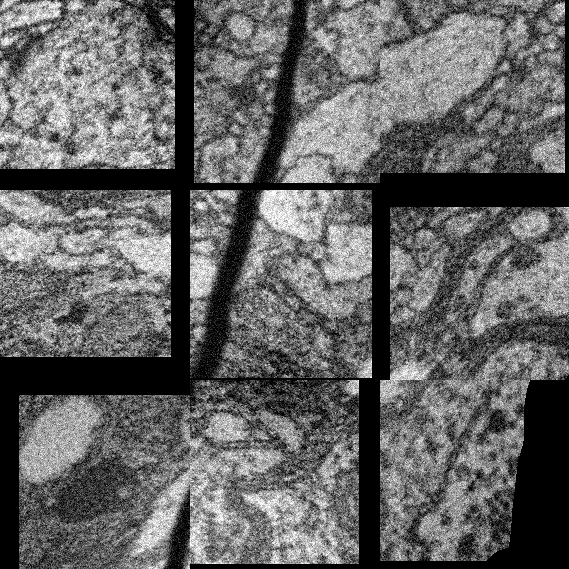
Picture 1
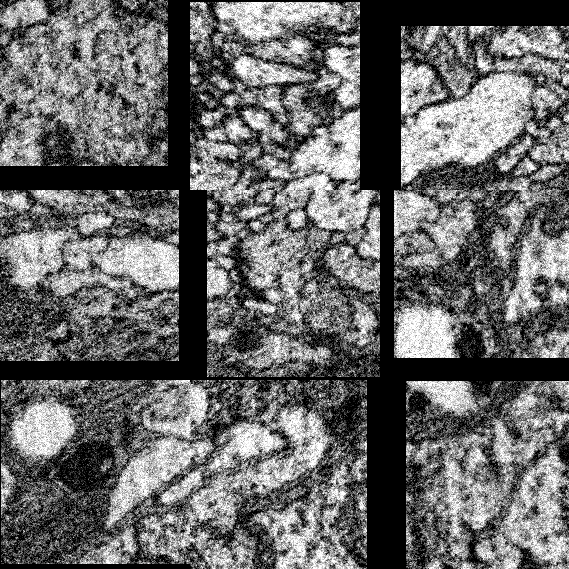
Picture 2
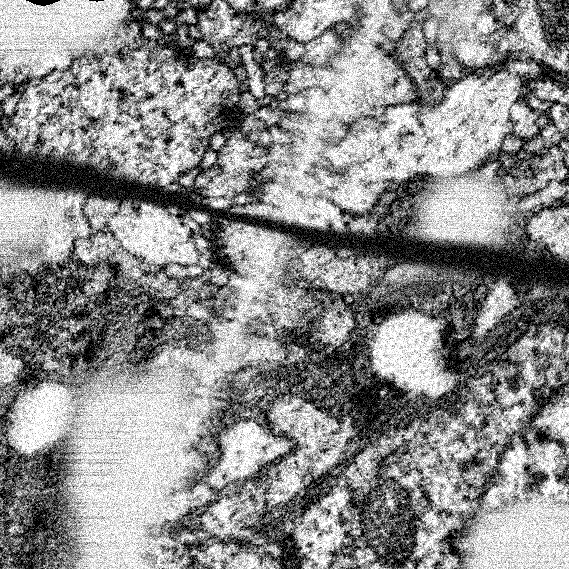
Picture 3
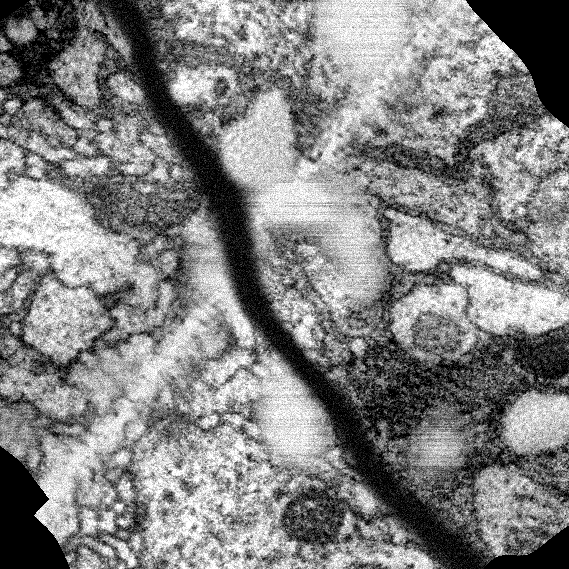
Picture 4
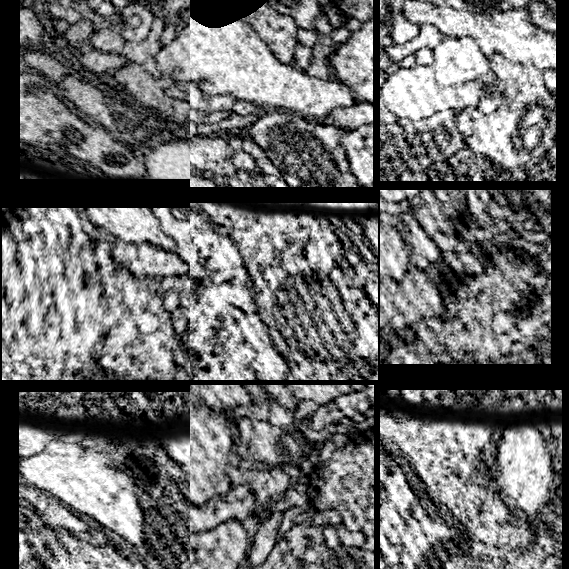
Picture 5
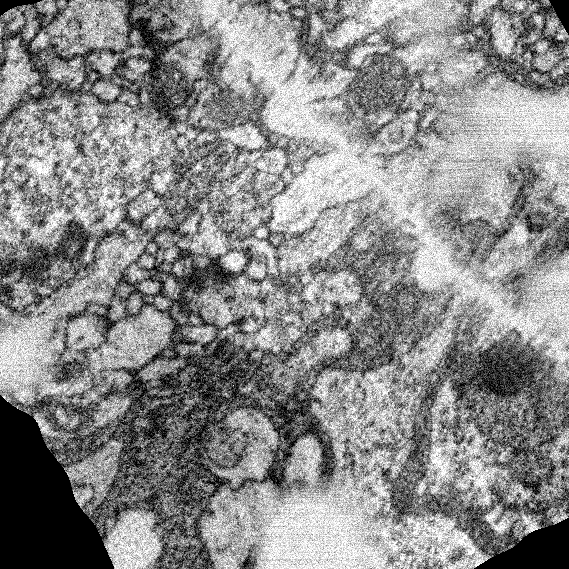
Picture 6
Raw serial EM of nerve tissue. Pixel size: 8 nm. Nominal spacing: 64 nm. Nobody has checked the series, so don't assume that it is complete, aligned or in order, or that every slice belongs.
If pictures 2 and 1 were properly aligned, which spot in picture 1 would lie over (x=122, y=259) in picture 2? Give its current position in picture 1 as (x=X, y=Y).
(x=122, y=246)

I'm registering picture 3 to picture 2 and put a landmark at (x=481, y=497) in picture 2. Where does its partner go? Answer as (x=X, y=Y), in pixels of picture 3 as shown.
(x=456, y=485)

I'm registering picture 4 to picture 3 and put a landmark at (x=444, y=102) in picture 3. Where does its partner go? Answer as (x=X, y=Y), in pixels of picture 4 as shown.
(x=34, y=246)

